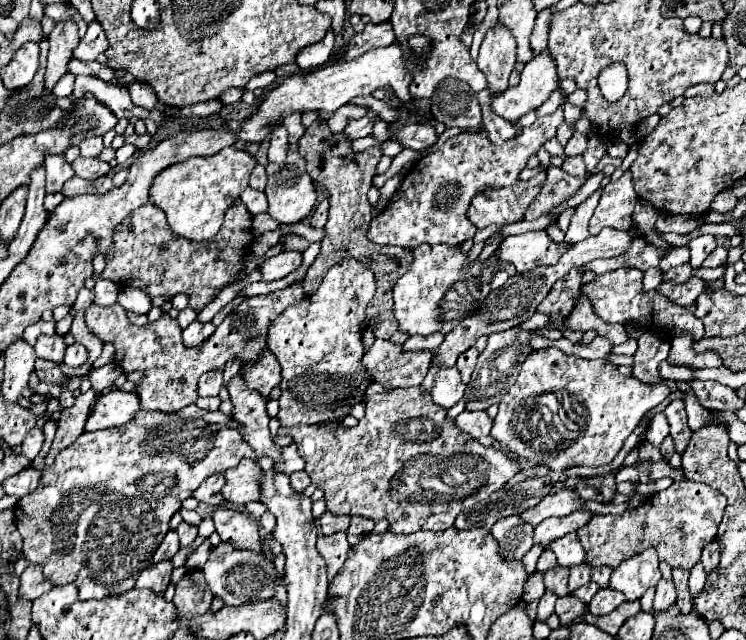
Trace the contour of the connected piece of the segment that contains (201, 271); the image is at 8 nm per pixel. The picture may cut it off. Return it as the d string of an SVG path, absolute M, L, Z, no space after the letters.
M150 202L132 212L128 220L116 228L116 236L112 238L112 258L106 262L104 272L94 276L94 280L104 278L118 286L134 286L152 298L188 294L188 308L200 312L226 284L238 278L242 260L250 252L252 242L252 214L242 202L228 208L220 234L208 242L192 242L174 236L166 222L166 214Z

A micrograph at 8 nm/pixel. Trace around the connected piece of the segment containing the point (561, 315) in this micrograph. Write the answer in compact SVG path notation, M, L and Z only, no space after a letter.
M572 268L568 276L560 278L552 286L552 292L546 296L546 300L538 306L536 312L552 316L548 328L560 328L566 316L572 312L578 296L580 296L580 268Z

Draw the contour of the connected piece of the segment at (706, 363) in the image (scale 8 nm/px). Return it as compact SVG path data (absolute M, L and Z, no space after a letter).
M688 332L674 336L672 338L672 350L668 354L668 364L672 366L686 366L686 368L718 368L722 366L720 354L718 352L696 352L694 350L694 342L692 336L688 336Z

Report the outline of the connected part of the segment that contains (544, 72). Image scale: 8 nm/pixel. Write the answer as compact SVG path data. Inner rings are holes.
M544 50L540 56L532 58L526 64L518 86L506 88L504 92L496 92L490 96L490 108L498 116L512 122L512 126L516 126L520 134L522 126L518 124L518 120L526 112L542 106L556 88L558 88L556 64L550 58L548 50Z

